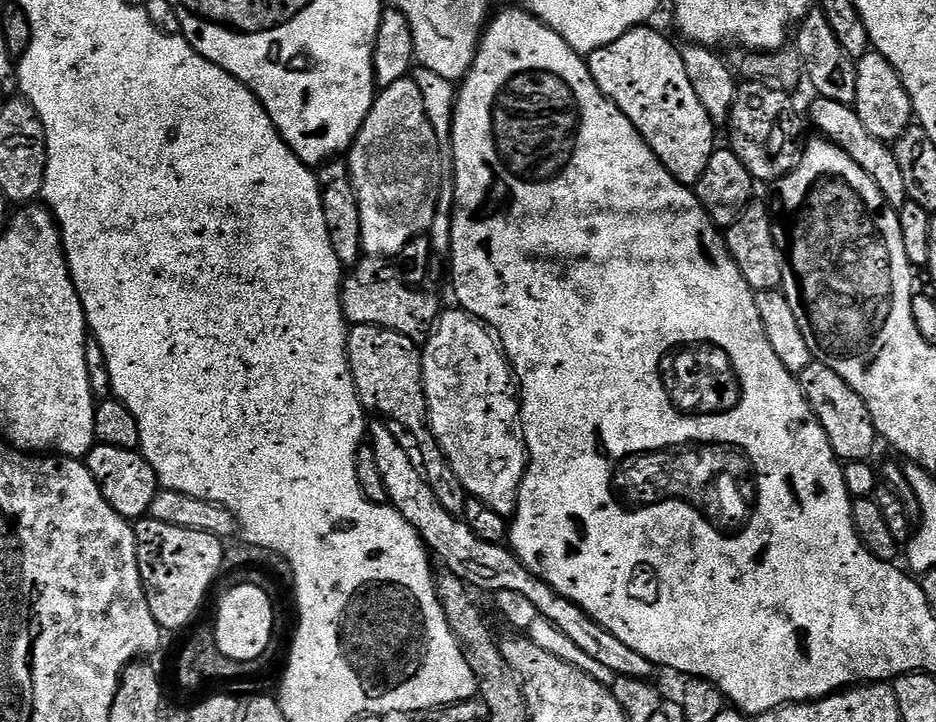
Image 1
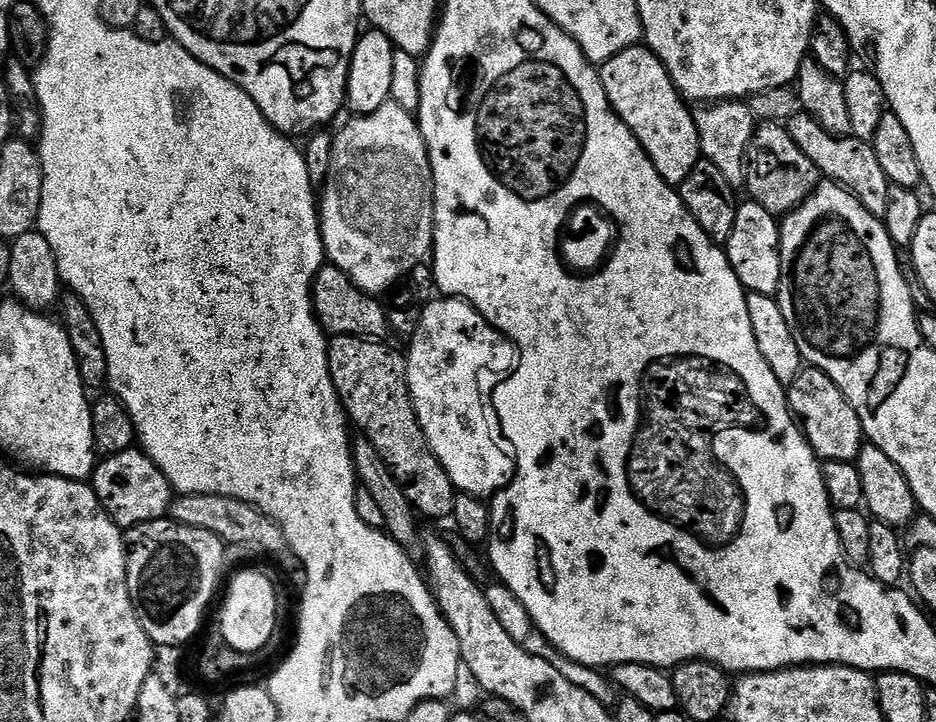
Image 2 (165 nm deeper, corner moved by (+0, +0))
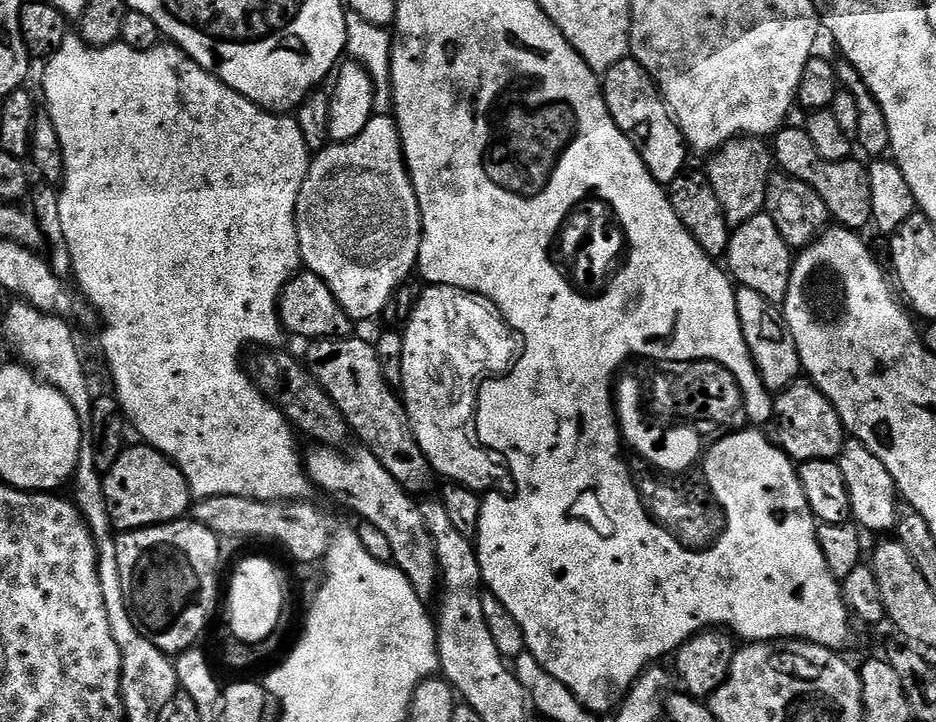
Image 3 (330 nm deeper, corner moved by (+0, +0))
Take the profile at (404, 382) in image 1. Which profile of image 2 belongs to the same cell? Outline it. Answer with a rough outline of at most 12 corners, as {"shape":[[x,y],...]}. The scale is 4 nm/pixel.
{"shape":[[334,336],[330,378],[425,521],[457,491],[412,405],[408,361]]}

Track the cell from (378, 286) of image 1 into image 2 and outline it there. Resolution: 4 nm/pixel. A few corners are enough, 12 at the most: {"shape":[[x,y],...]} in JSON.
{"shape":[[331,262],[312,283],[329,337],[387,341],[385,305]]}

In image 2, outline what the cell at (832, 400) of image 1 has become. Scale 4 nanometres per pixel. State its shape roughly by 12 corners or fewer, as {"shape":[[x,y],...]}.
{"shape":[[805,366],[788,406],[821,461],[856,462],[864,427],[825,372]]}

